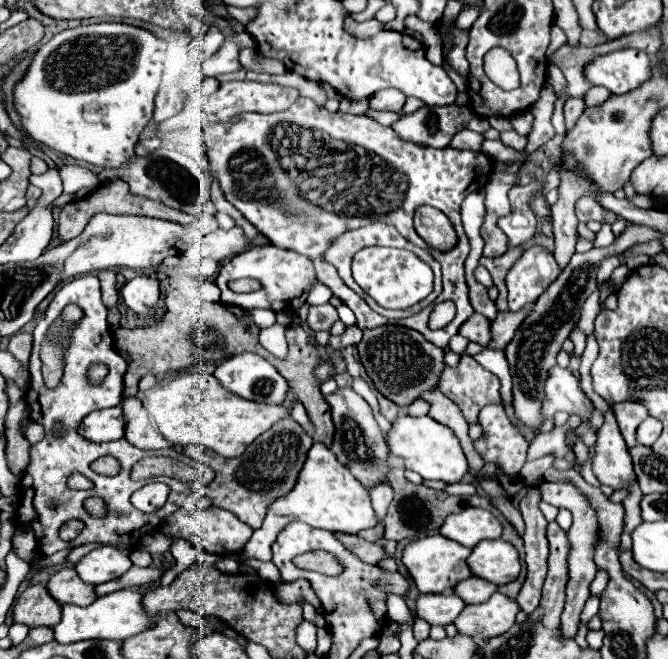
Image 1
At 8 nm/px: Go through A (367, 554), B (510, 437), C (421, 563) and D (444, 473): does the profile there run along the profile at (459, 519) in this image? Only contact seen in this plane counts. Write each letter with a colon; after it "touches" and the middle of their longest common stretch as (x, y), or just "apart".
A: apart
B: apart
C: touches (454, 540)
D: apart

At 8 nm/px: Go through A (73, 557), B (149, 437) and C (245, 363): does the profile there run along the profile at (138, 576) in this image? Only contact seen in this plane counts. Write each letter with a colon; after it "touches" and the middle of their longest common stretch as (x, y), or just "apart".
A: apart
B: apart
C: apart

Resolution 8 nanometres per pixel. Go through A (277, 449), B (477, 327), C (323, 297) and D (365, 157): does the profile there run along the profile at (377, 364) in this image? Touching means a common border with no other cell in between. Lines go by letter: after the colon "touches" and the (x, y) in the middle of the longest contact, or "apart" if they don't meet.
A: apart
B: apart
C: apart
D: touches (409, 329)

